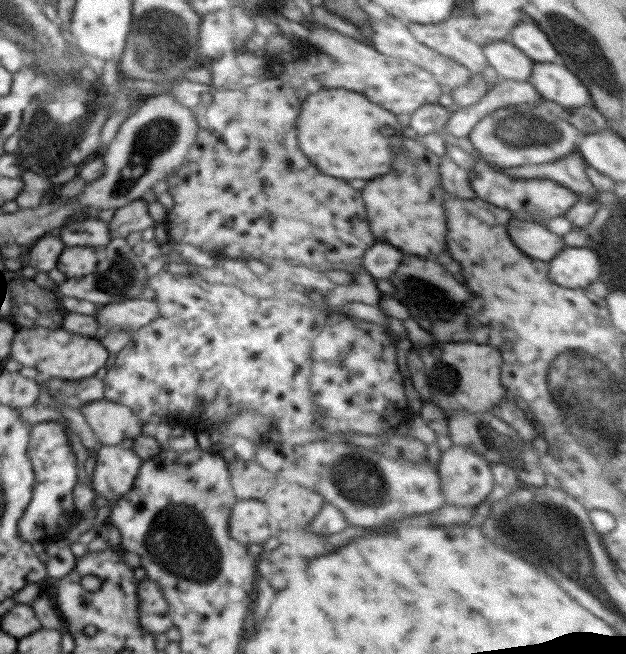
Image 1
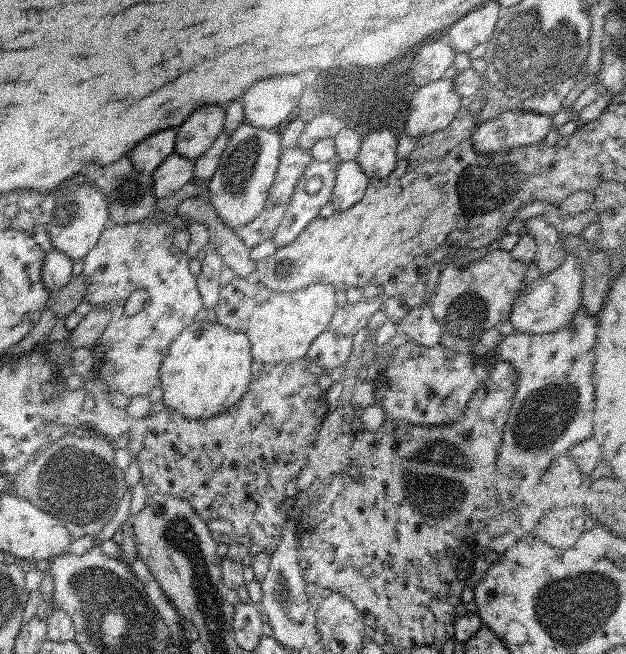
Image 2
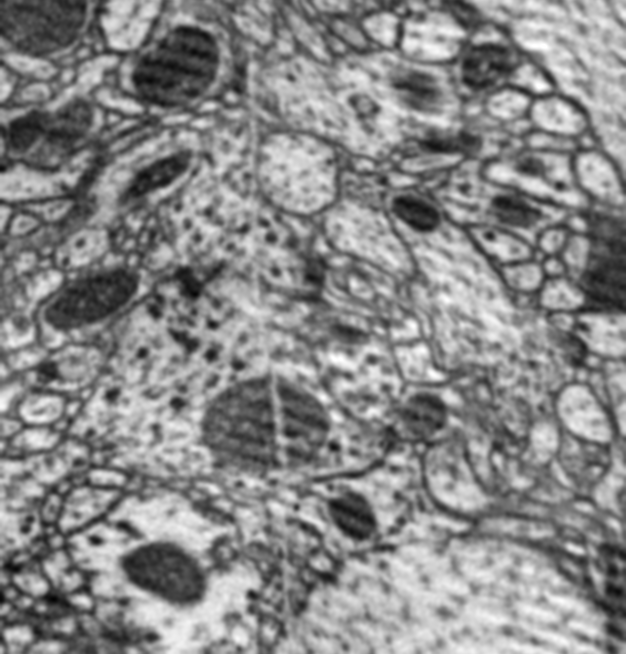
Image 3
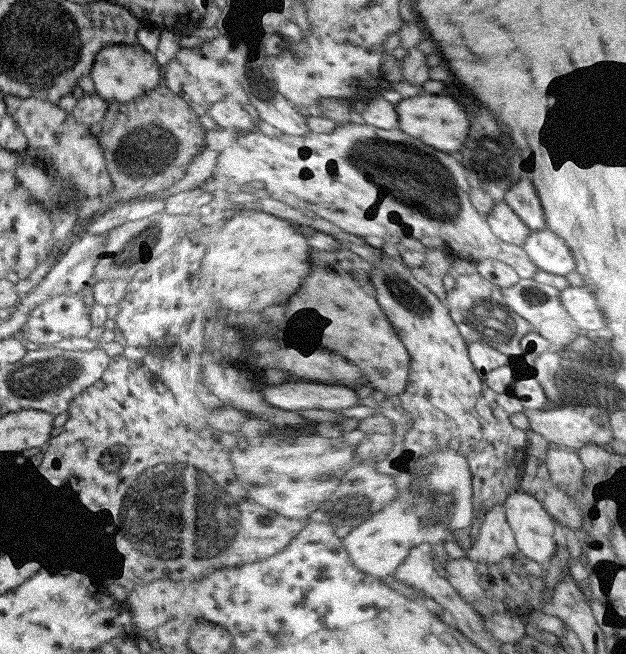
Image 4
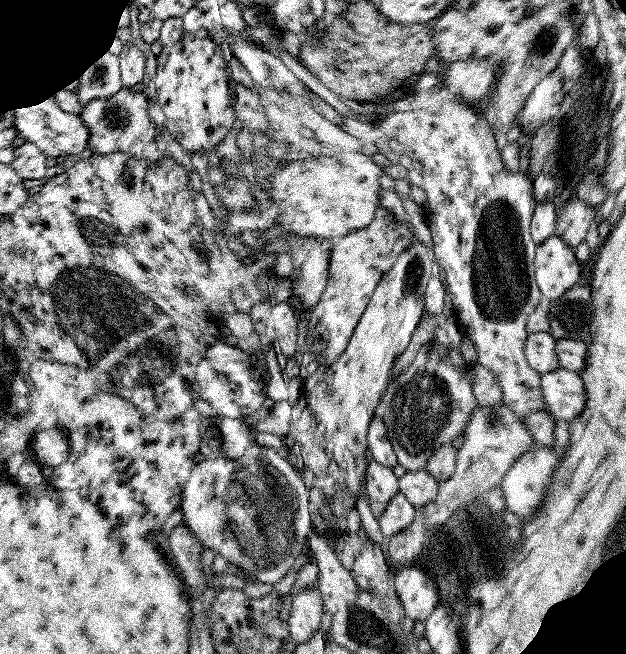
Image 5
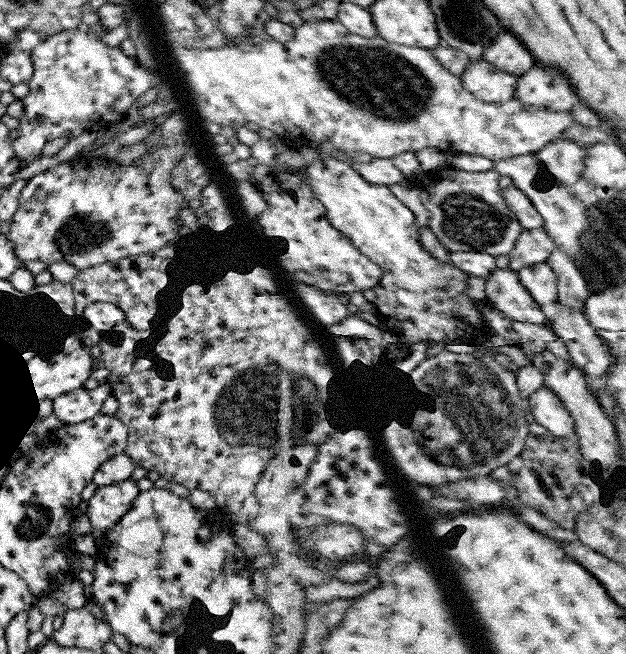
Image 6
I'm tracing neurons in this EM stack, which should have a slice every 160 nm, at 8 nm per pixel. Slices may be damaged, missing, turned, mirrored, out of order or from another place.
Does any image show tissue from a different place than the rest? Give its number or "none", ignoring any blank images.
none

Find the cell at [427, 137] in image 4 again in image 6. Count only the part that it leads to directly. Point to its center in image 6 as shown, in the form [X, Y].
[403, 18]

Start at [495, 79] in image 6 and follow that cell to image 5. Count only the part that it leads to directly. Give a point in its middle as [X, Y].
[541, 353]

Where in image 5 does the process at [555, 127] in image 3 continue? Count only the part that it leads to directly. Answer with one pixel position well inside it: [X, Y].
[563, 390]

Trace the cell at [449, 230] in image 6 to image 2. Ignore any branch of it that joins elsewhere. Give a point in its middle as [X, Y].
[293, 161]

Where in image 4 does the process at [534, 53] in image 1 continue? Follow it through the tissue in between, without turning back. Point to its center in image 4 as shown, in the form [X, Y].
[525, 200]

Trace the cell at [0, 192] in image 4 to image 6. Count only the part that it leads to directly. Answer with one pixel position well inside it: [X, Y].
[78, 83]

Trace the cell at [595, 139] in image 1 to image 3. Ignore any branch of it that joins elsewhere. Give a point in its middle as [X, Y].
[600, 177]

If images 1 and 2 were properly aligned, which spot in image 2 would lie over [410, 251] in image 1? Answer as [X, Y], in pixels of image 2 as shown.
[329, 321]

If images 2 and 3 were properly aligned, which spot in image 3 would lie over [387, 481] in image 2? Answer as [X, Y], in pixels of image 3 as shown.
[252, 377]

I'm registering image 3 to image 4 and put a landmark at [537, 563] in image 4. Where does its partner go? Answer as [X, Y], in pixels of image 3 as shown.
[592, 446]

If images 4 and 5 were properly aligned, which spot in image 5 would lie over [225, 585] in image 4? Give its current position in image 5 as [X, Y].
[103, 414]

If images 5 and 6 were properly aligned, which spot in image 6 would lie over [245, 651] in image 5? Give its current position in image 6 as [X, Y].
[568, 500]

